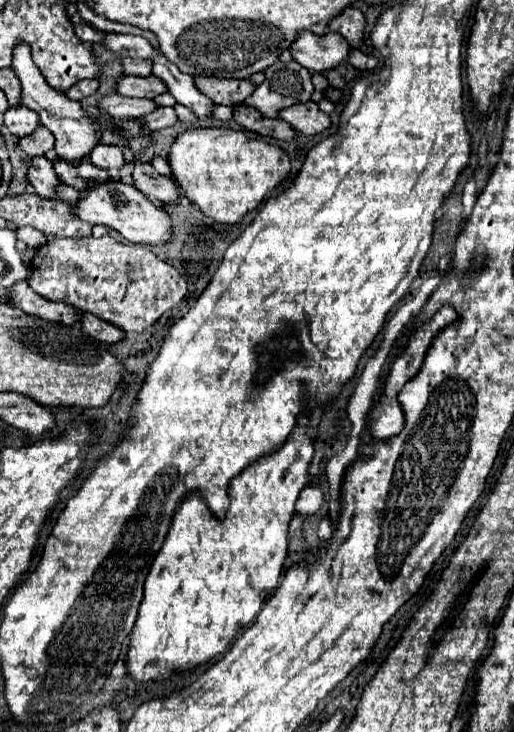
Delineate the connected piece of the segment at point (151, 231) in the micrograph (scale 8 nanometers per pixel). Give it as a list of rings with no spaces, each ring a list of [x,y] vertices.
[[[122,181],[100,183],[90,189],[82,189],[82,199],[76,203],[76,217],[86,219],[90,223],[106,225],[108,229],[118,231],[130,243],[148,243],[148,245],[164,245],[172,237],[172,221],[168,213],[158,207],[158,203],[146,199],[136,187],[126,185]]]

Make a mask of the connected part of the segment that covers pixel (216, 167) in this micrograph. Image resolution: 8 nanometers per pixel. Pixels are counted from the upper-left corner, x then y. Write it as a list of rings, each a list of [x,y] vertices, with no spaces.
[[[226,127],[192,129],[178,135],[170,149],[170,167],[172,167],[176,183],[186,191],[186,197],[190,199],[190,203],[198,205],[206,217],[226,225],[240,223],[246,213],[254,211],[262,203],[262,199],[268,199],[272,191],[282,181],[286,181],[292,173],[290,157],[286,155],[286,151],[270,143],[250,143],[244,131],[234,131]]]

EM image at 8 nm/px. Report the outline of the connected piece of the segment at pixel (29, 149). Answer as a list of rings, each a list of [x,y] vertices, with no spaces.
[[[40,127],[32,135],[20,139],[20,149],[32,157],[46,155],[50,149],[54,149],[54,135],[50,135],[50,131],[46,131],[46,127]]]

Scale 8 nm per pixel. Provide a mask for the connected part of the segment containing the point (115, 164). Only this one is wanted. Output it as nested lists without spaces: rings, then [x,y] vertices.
[[[100,143],[98,147],[94,147],[94,155],[90,155],[90,163],[100,169],[120,169],[124,167],[124,155],[118,147]]]

